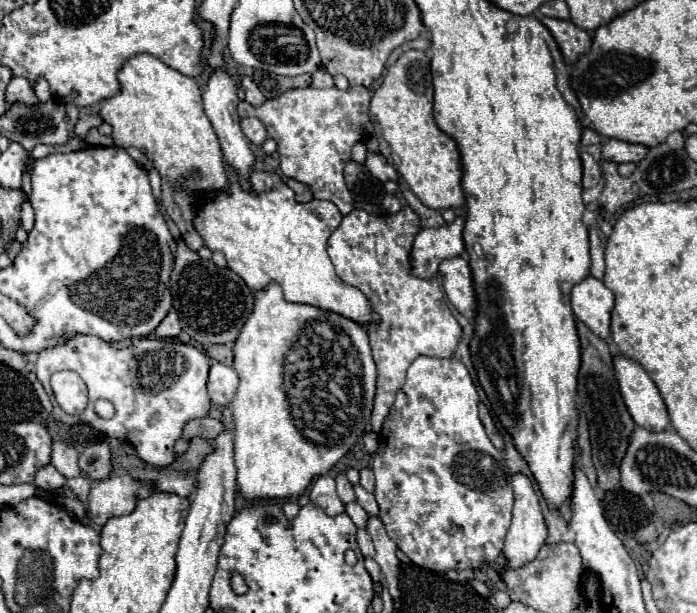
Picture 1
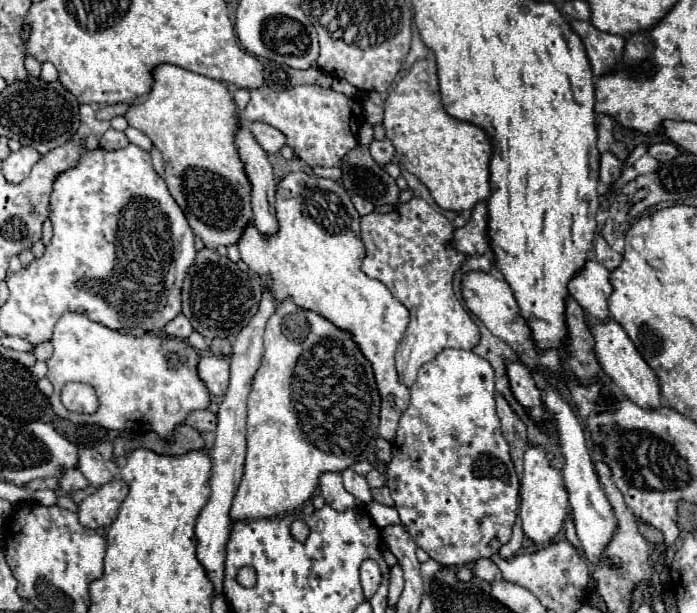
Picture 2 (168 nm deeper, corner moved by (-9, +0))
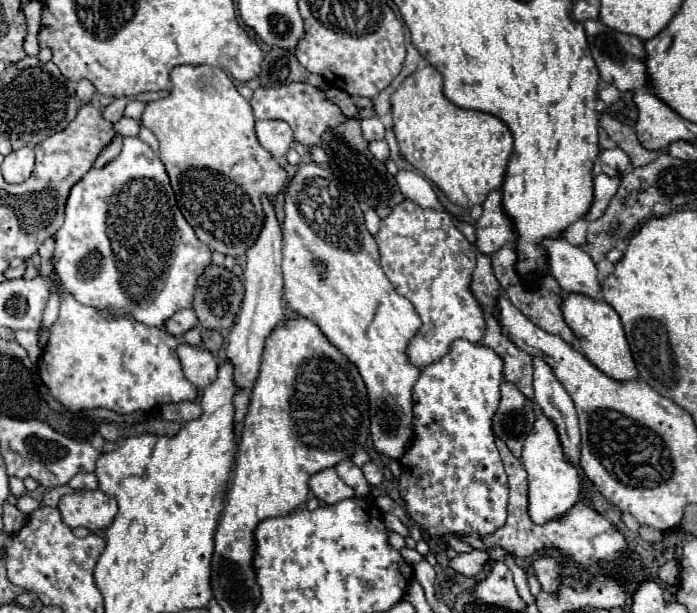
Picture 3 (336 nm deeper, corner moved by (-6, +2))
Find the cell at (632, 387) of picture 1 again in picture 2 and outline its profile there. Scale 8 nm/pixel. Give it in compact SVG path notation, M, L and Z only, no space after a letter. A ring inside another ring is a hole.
M616 320L594 322L590 328L594 334L596 358L602 366L602 370L608 374L608 378L618 386L618 390L622 394L626 394L630 400L634 400L634 404L638 404L640 408L658 408L658 404L662 404L658 378L654 376L650 366L642 360L640 352L634 348L634 344L628 338L628 334L624 332L624 328Z

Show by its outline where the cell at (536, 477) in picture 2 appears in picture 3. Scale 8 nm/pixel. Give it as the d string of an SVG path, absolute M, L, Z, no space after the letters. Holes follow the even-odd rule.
M539 416L535 420L535 426L525 440L521 462L527 470L527 480L529 480L529 488L527 488L529 506L527 506L527 510L529 510L531 522L547 524L553 518L565 514L571 506L575 506L577 496L579 496L579 488L581 488L581 478L579 478L577 470L563 460L563 448L559 444L555 426L545 416Z

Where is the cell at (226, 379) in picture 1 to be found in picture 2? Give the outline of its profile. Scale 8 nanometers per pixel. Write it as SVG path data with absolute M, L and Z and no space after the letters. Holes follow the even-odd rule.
M202 354L198 358L196 372L210 396L222 398L222 392L226 392L226 384L230 380L230 362L214 354Z

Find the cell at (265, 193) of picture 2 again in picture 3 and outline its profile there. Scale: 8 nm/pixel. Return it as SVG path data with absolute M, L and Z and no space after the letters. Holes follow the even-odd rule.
M263 196L261 202L263 202L263 210L265 210L265 224L263 224L263 230L259 232L259 238L251 246L251 250L247 250L247 264L245 264L245 272L243 272L245 298L241 304L239 318L229 334L229 344L227 344L227 362L231 362L231 366L233 366L233 382L237 386L237 392L233 396L235 432L241 432L241 426L243 426L241 422L247 414L251 388L259 376L259 364L261 364L265 338L285 318L283 276L281 276L281 240L283 240L281 224L277 222L277 214L275 214L275 208L271 206L271 200L267 196Z

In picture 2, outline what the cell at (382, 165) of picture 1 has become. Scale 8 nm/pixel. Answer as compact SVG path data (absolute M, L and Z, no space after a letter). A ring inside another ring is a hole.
M384 138L384 140L374 140L374 142L370 144L370 154L374 156L374 160L376 160L380 166L384 166L384 164L388 164L388 162L394 160L394 146L392 146L392 142L390 142L388 138Z

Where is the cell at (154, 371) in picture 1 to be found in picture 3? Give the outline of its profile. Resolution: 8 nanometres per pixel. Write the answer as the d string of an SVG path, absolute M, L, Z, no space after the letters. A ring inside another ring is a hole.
M65 292L59 298L59 318L49 328L49 342L39 366L45 386L65 408L71 412L107 408L117 414L133 414L197 398L197 388L187 382L179 366L175 336L129 318L105 320L95 308L79 304Z

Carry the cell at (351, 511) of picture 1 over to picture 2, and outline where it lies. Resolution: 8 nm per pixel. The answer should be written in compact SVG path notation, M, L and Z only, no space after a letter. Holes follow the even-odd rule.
M378 502L368 504L366 508L368 508L368 512L370 512L370 516L372 516L372 520L374 520L374 524L376 524L378 528L386 528L386 526L390 526L390 524L400 524L400 516L398 516L398 512L396 512L394 508L382 506L382 504L378 504Z

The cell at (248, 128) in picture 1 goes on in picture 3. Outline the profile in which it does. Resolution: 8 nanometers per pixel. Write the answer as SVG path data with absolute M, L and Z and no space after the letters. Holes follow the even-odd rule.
M257 120L255 132L259 144L275 158L283 158L293 142L291 128L281 120Z

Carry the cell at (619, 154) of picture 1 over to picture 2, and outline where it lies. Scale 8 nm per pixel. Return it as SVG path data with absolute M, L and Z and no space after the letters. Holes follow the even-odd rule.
M656 142L656 144L650 146L648 154L654 156L656 160L662 160L662 162L664 162L664 160L676 158L676 156L680 154L680 150L678 150L678 146L672 144L672 142Z

